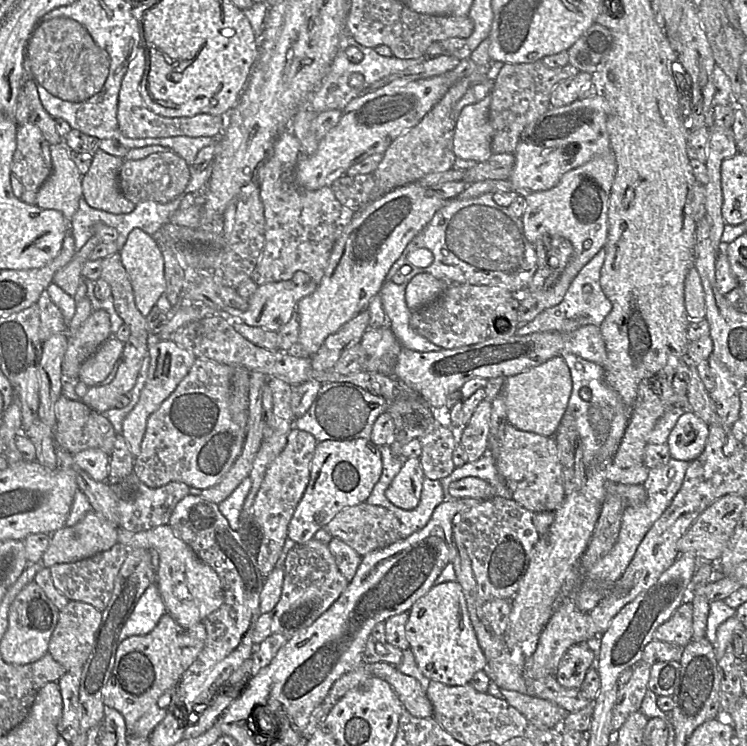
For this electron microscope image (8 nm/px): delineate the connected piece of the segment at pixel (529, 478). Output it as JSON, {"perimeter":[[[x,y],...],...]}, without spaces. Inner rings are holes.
{"perimeter":[[[506,423],[500,437],[492,439],[488,452],[495,461],[497,472],[504,481],[511,499],[525,509],[539,513],[554,512],[563,503],[562,467],[555,439],[525,432]]]}

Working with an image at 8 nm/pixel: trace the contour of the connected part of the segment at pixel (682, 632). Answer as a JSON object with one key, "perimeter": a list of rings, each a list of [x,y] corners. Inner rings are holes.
{"perimeter":[[[687,599],[656,629],[654,638],[685,647],[693,639],[692,622],[692,604]]]}

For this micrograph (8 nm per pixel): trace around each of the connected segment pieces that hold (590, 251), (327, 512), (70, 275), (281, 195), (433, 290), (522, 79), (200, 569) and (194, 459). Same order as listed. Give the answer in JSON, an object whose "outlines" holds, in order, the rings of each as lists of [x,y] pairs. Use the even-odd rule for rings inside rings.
{"outlines":[[[[610,151],[564,173],[559,182],[548,190],[520,193],[525,195],[526,207],[521,221],[527,241],[534,245],[544,235],[561,236],[571,242],[573,256],[551,286],[535,292],[514,294],[520,296],[519,324],[526,324],[545,309],[559,304],[578,272],[604,247],[608,234],[609,196],[615,171],[616,160]]],[[[371,439],[318,442],[311,461],[310,480],[289,522],[287,537],[296,544],[312,539],[337,513],[365,502],[381,473],[381,453]]],[[[96,235],[90,237],[72,259],[55,273],[52,283],[59,286],[67,294],[74,296],[80,284],[85,280],[81,274],[83,265],[89,260],[89,255],[98,243],[100,241]]],[[[289,125],[279,136],[270,160],[258,171],[265,217],[265,245],[251,276],[258,286],[289,280],[297,271],[309,274],[319,284],[336,241],[358,212],[342,205],[330,186],[310,191],[296,182],[297,164],[305,157]]],[[[428,273],[417,274],[406,287],[406,304],[412,311],[419,309],[437,299],[446,289],[446,281]]],[[[542,61],[532,63],[504,63],[493,80],[490,91],[489,123],[493,129],[491,151],[495,154],[514,153],[522,131],[550,108],[550,95],[561,81],[580,71],[567,64],[549,68]]],[[[169,524],[147,531],[132,533],[119,528],[117,543],[128,549],[155,549],[159,554],[156,584],[165,603],[167,613],[184,627],[191,628],[216,611],[224,602],[224,593],[217,573],[200,560],[195,552],[174,533]]],[[[197,358],[187,375],[178,384],[177,388],[160,405],[160,407],[149,416],[146,431],[141,443],[141,451],[134,460],[133,473],[137,475],[141,482],[150,488],[159,488],[174,481],[183,482],[189,487],[194,487],[201,490],[217,484],[233,466],[235,461],[242,453],[244,447],[249,410],[249,380],[250,371],[245,367],[227,365],[206,358]]]]}

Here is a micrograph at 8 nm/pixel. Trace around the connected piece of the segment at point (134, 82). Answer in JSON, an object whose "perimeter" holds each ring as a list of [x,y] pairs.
{"perimeter":[[[141,45],[122,79],[118,97],[117,122],[121,133],[128,138],[164,138],[173,136],[218,138],[226,125],[226,117],[210,114],[197,114],[192,117],[165,117],[154,113],[140,94],[140,82],[145,69],[145,51]]]}

